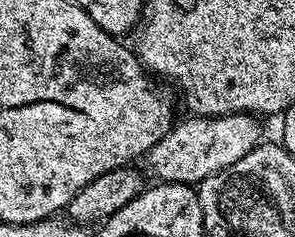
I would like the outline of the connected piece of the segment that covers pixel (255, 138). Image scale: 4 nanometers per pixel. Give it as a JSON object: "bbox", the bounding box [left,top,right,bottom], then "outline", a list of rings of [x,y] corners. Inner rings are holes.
{"bbox":[144,113,263,186],"outline":[[[229,113],[219,117],[195,117],[190,115],[187,118],[187,121],[179,120],[164,135],[164,139],[160,139],[146,152],[144,164],[150,168],[151,175],[159,182],[197,186],[198,182],[216,175],[222,169],[232,167],[232,163],[244,159],[244,155],[248,155],[248,151],[252,151],[263,140],[262,125],[258,122],[261,120],[252,113]]]}

